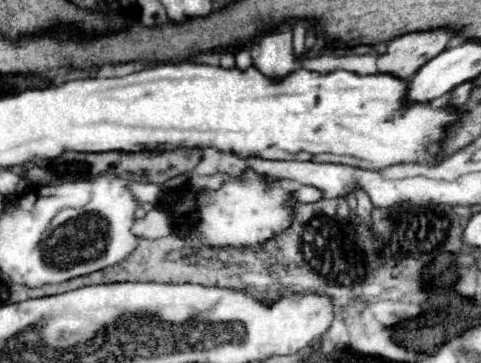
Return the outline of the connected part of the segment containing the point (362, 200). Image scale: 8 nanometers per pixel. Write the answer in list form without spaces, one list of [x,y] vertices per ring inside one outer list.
[[[357,191],[357,215],[369,229],[371,229],[371,211],[373,211],[373,205],[369,197],[363,191]]]

